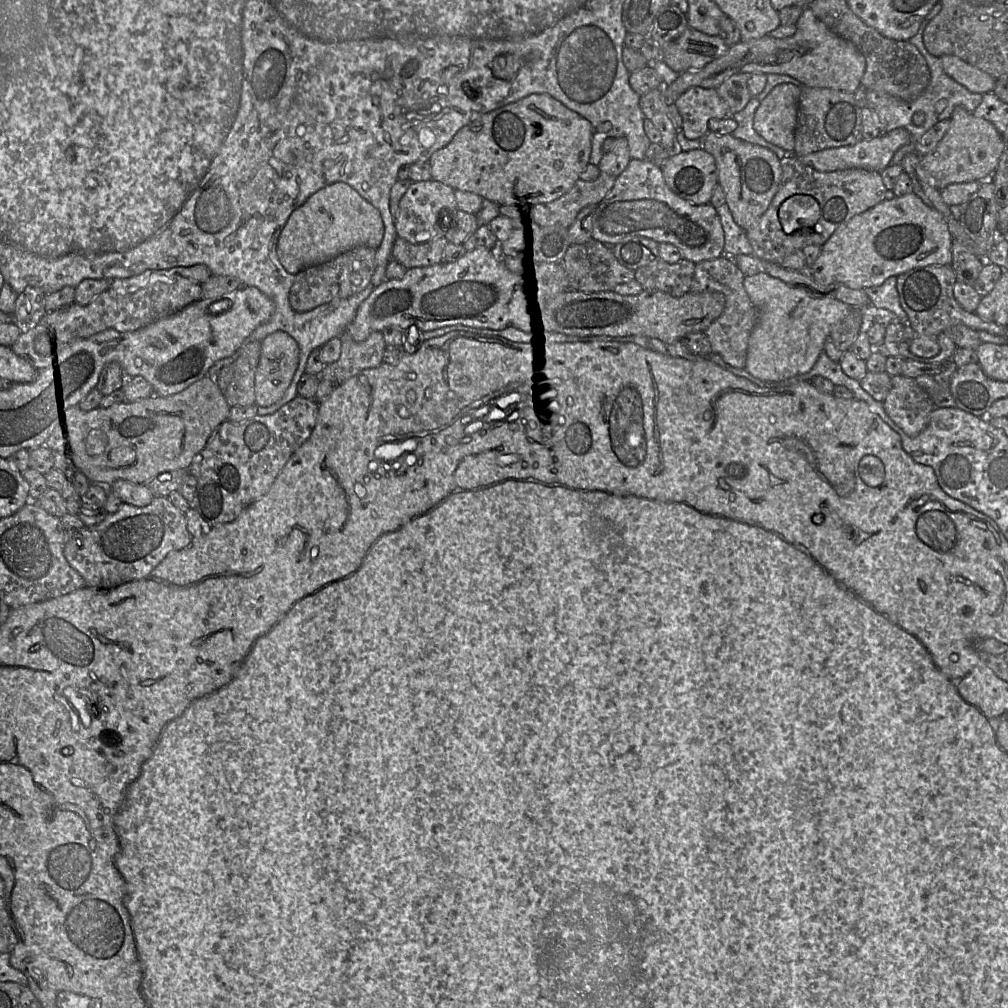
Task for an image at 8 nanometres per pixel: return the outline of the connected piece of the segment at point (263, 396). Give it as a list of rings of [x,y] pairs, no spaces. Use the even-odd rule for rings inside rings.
[[[275,331],[261,341],[255,376],[257,406],[271,406],[284,396],[298,369],[299,355],[298,343],[284,331]]]

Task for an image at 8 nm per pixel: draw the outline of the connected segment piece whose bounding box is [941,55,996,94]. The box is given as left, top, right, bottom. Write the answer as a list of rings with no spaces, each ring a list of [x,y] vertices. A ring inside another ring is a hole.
[[[954,55],[941,57],[945,73],[957,83],[977,94],[994,93],[996,79]]]

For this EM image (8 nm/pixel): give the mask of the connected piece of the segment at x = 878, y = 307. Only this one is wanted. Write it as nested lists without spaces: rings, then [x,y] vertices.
[[[896,277],[888,278],[882,285],[864,289],[871,300],[872,308],[878,312],[882,322],[907,321],[907,314],[900,304]]]

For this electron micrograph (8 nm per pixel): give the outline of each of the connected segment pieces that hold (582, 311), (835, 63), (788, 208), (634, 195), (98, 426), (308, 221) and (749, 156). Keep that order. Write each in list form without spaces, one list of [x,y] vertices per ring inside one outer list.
[[[571,289],[548,304],[542,313],[540,324],[573,336],[637,335],[658,338],[670,345],[688,333],[705,331],[722,314],[724,307],[724,295],[713,291],[689,291],[681,297],[674,297],[659,290],[643,290],[638,295],[621,295],[614,291],[586,293]]]
[[[805,7],[796,23],[796,32],[793,36],[783,39],[764,36],[749,42],[739,42],[730,46],[724,55],[702,69],[680,73],[674,82],[663,86],[663,90],[669,106],[692,87],[716,89],[729,77],[738,73],[774,73],[795,78],[802,86],[854,93],[861,86],[865,68],[865,57],[857,47],[829,29],[811,9]]]
[[[793,195],[780,205],[778,218],[783,231],[786,234],[794,234],[818,222],[820,207],[818,202],[809,195]]]
[[[647,159],[630,160],[593,215],[592,239],[615,245],[634,237],[670,243],[694,264],[724,255],[724,232],[716,208],[710,203],[695,205],[676,195],[666,185],[661,166]]]
[[[208,376],[183,391],[107,408],[86,410],[81,405],[68,414],[70,453],[79,461],[91,483],[105,486],[116,480],[148,484],[159,475],[177,469],[189,470],[195,456],[218,427],[229,419],[230,405],[216,379]]]
[[[336,182],[312,194],[290,215],[278,240],[278,255],[284,268],[296,275],[302,270],[328,262],[358,246],[377,249],[384,236],[384,223],[377,208],[366,201],[353,187]]]
[[[709,131],[701,139],[702,148],[715,160],[717,184],[721,186],[734,222],[744,231],[766,211],[781,179],[780,159],[769,149]]]

